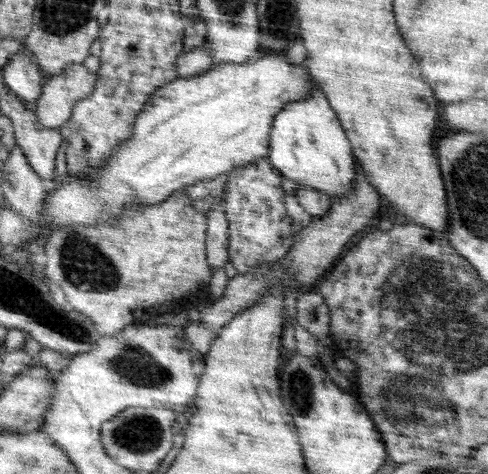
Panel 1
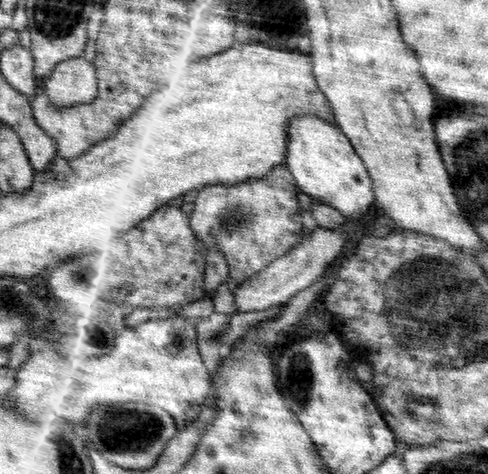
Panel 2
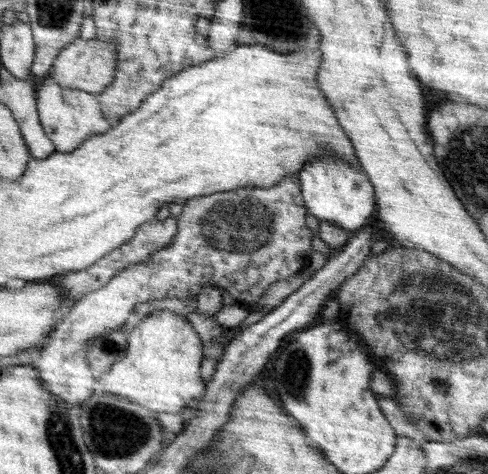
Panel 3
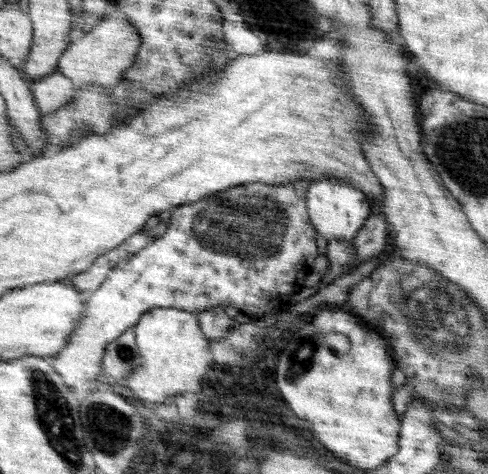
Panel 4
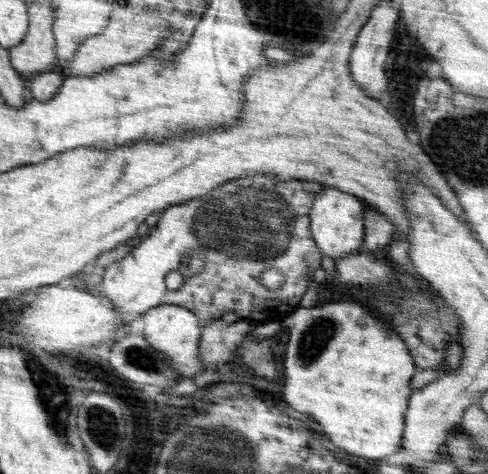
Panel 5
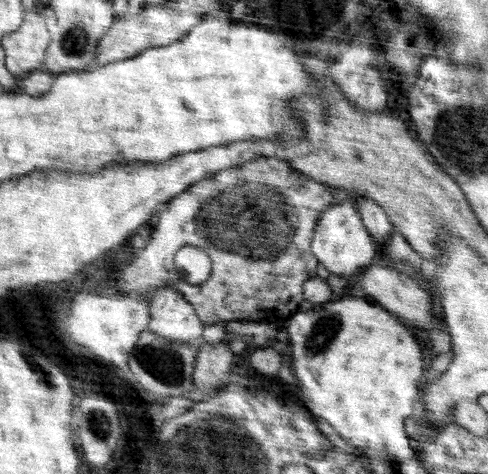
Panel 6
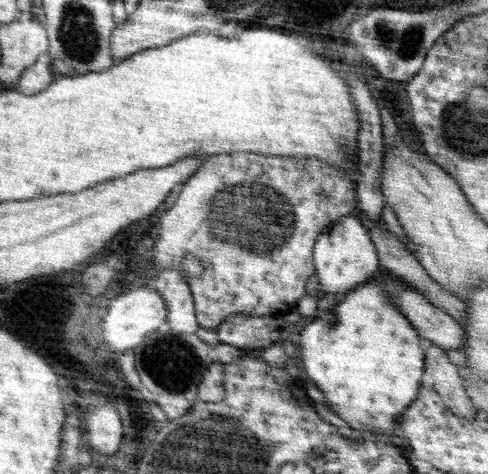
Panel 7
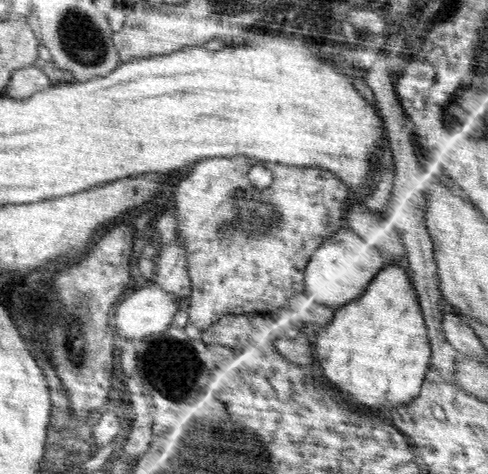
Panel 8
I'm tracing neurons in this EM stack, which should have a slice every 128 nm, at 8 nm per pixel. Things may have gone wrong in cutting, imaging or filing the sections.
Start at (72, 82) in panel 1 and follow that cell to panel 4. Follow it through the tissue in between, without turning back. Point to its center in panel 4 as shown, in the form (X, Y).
(101, 58)

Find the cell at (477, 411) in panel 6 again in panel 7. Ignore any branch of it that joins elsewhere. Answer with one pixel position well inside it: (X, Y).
(440, 373)

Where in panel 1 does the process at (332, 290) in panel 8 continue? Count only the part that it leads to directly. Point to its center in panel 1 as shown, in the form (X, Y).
(308, 144)

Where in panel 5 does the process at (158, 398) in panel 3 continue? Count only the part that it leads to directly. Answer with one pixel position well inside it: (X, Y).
(172, 329)

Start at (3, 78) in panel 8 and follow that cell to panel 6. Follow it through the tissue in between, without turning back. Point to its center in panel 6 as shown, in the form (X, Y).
(24, 51)

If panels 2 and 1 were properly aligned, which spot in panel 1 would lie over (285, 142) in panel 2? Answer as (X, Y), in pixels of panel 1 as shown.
(284, 146)

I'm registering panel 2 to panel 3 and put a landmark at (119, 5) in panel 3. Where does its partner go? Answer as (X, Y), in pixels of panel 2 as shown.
(118, 9)

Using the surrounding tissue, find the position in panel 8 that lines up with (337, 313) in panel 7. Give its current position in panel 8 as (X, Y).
(340, 310)

